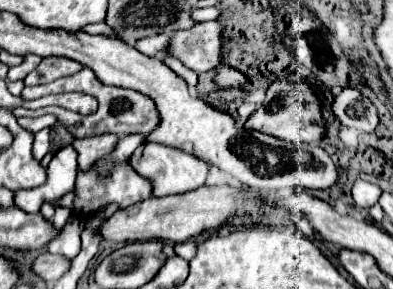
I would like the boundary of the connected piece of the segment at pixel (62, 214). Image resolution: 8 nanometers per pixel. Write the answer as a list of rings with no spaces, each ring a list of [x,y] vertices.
[[[54,203],[54,217],[52,217],[52,223],[56,225],[56,227],[62,227],[70,217],[72,217],[72,211],[70,209],[66,209],[66,207],[58,207],[56,203]]]

